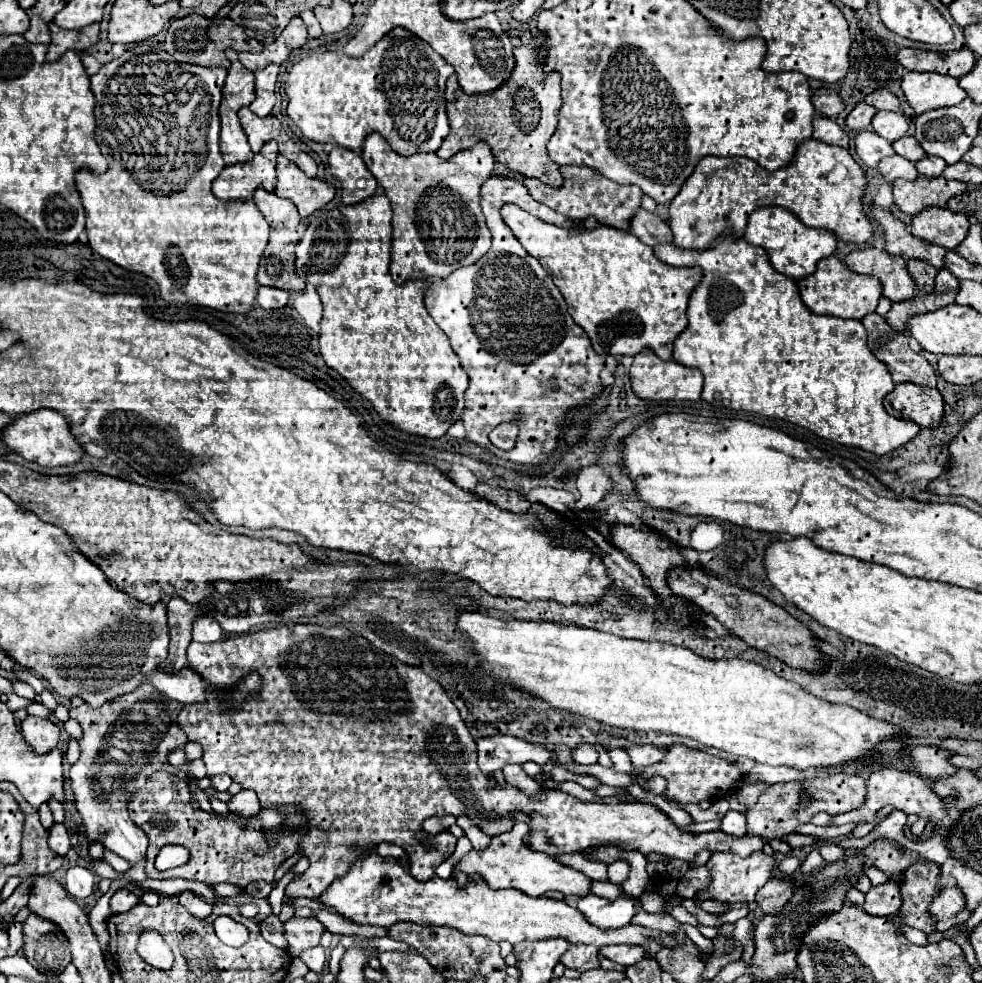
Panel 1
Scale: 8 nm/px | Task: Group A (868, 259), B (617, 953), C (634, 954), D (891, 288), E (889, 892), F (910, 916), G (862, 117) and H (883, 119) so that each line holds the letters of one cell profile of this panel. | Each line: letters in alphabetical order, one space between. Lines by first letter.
A D
B C
E
F
G
H

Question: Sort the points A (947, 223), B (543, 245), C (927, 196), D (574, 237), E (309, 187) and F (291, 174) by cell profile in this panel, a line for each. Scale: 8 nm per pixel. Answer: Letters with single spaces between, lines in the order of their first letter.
A
B D
C
E F

